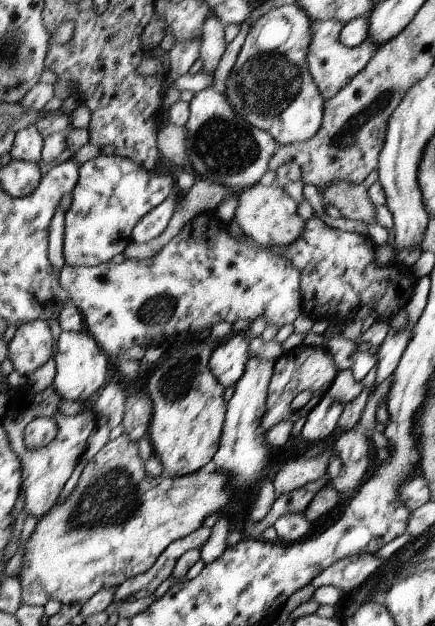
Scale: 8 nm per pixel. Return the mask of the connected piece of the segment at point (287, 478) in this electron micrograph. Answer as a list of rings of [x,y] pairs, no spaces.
[[[327,446],[315,457],[303,459],[299,455],[292,462],[282,466],[273,479],[276,499],[283,493],[306,485],[308,481],[313,482],[320,479],[327,473],[327,467],[332,456],[332,448]]]

